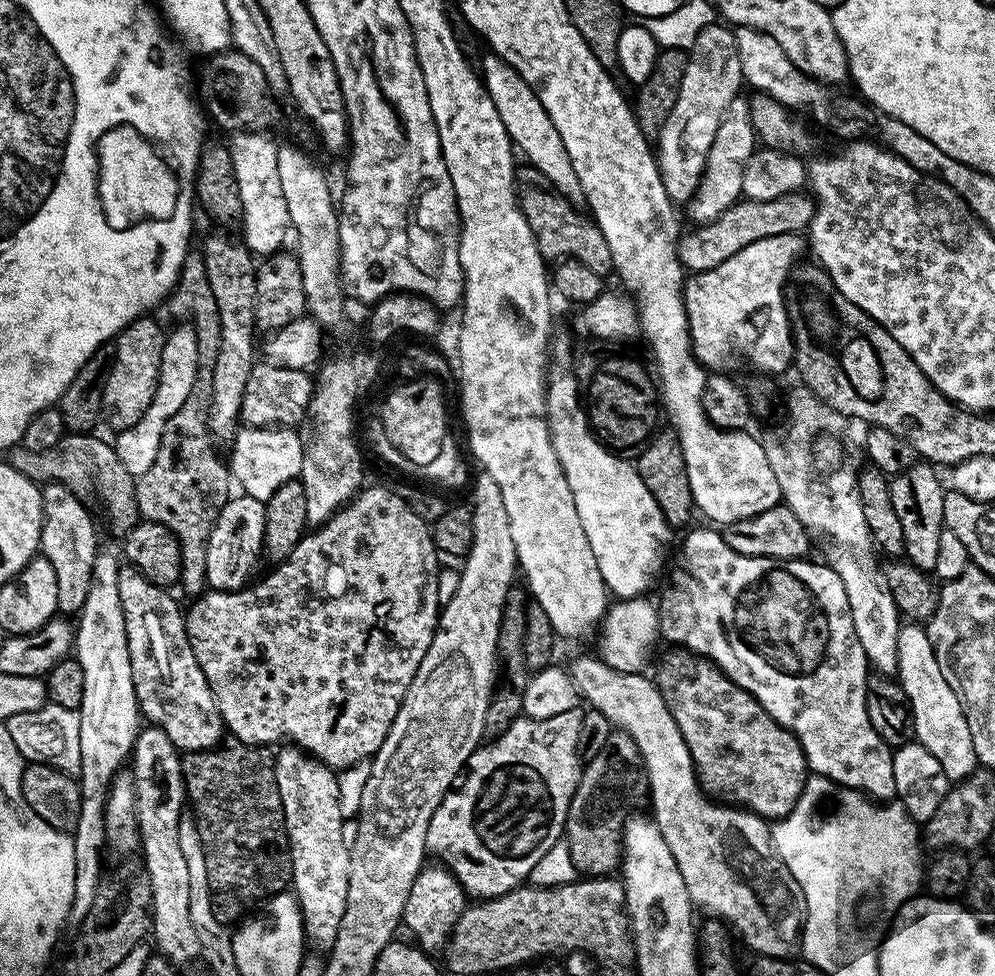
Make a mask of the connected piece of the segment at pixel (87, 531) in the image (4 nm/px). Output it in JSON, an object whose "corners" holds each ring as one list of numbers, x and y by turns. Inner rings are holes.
{"corners":[[55,482,43,485,40,493,42,498,42,530,40,531,40,552,54,566,54,578,58,578,58,609,64,614,79,613,86,602,86,594,90,592,92,581,92,566,96,560,98,545,96,545,96,530,92,526,92,516,77,493,71,492,64,484]]}

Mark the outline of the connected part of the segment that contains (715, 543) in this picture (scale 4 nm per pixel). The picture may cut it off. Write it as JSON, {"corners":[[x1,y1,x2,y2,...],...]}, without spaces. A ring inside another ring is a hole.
{"corners":[[715,527,696,528,684,540,680,553,676,556,676,565,667,573,668,585,658,599,660,616,659,635,669,640,669,645,683,646,689,652,695,652,706,660,712,661,717,668,723,670,725,675,739,686,749,692,756,701,764,707,766,714,774,718,784,728,788,728,798,738,804,751,804,757,809,769,815,775,832,781,833,785,844,790,863,792,865,796,876,802,888,802,895,797,896,787,892,777,893,749,870,726,870,718,866,710,868,697,868,678,870,665,868,656,862,650,862,642,858,642,858,634,854,634,854,622,850,618,850,602,846,598,846,588,842,586,842,578,827,563,811,564,811,559,803,560,775,560,761,556,747,556,738,554,730,546,726,546,721,533]]}

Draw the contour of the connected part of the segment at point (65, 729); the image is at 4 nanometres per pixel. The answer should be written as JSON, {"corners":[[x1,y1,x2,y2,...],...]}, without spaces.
{"corners":[[48,702,38,710,14,714,6,723,10,738,14,738,14,746,28,764,44,764,70,777,79,777,82,766,82,730,77,709,63,708]]}

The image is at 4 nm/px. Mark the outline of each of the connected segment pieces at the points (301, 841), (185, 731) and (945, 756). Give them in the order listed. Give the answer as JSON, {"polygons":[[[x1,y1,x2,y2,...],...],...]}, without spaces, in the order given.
{"polygons":[[[295,747,279,749,276,761,278,794,282,794,284,821,288,831,288,852,292,856,292,883,294,895,300,901,304,914,304,934,316,948,331,949,334,938,338,938,338,926,342,926,342,914,346,914,346,890,350,886,350,846,342,842,342,826,345,816,338,810,337,773,315,756]],[[131,566,121,567,117,582,136,703,143,719,162,729,181,753,217,747,226,736,224,720,216,710,216,699,198,666,198,658,194,658,184,629,184,612,176,605,173,593,150,582]],[[908,622,900,629,896,670,898,683,912,707,916,740,923,748,930,750,934,758,938,758,949,781,968,779,978,768,974,741,970,739,970,726,966,726,966,714,954,690,950,690,946,678,942,678,942,666,938,666,938,658,934,654,928,633,919,623]]]}

